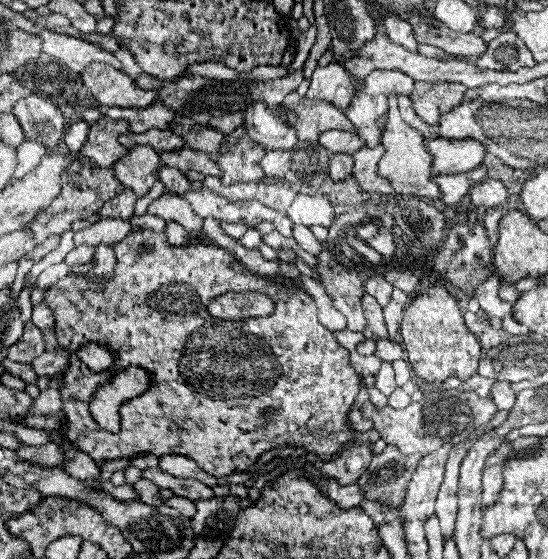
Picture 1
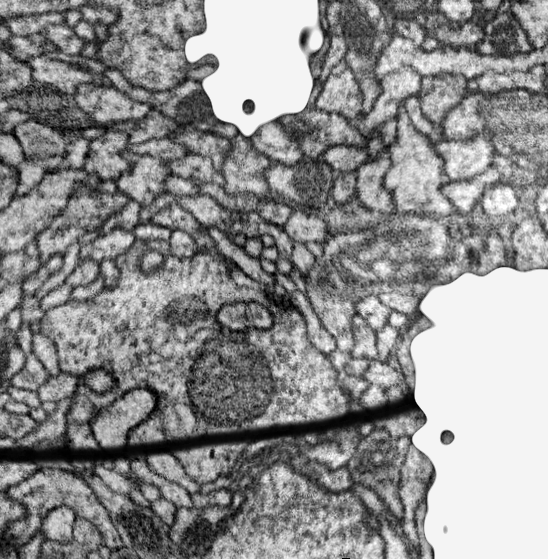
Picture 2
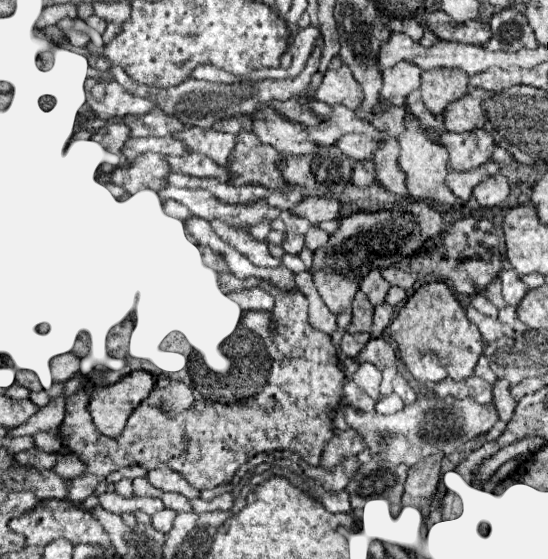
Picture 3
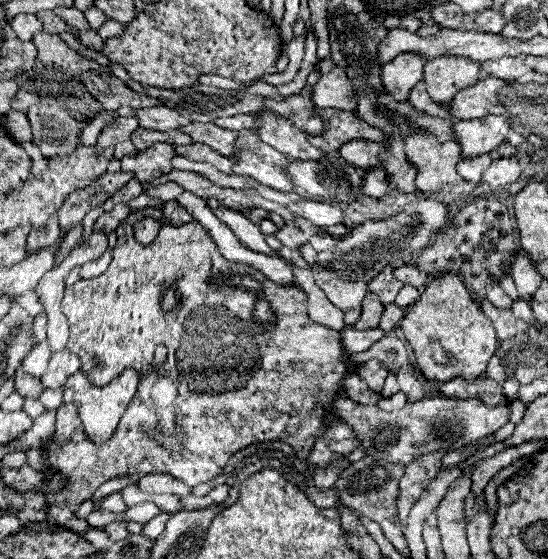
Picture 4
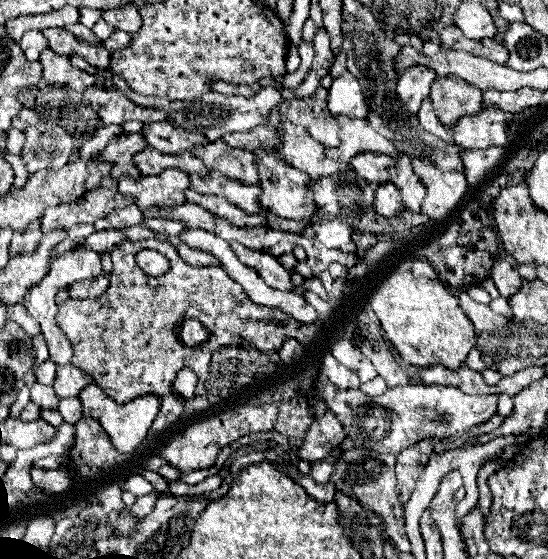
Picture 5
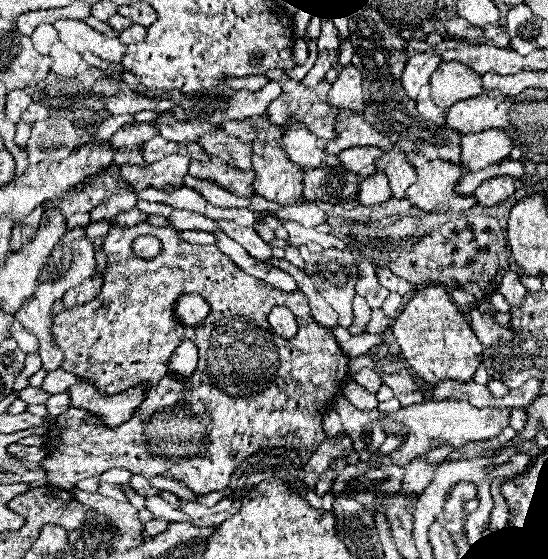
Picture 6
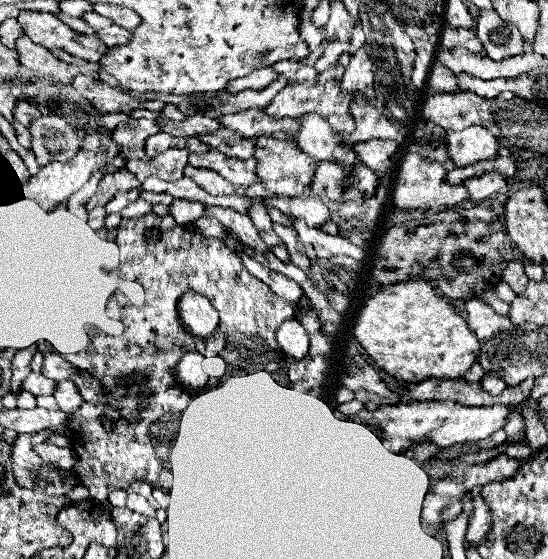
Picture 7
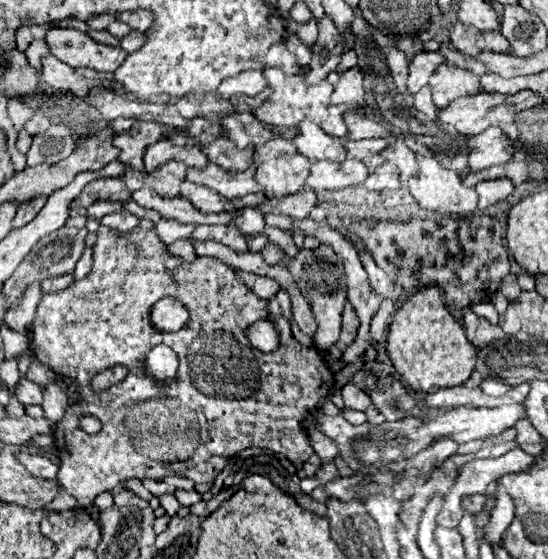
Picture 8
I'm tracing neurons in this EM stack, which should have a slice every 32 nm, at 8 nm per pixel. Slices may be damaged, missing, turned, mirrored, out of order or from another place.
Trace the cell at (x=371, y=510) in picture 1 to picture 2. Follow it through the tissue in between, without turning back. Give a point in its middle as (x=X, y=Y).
(x=374, y=503)

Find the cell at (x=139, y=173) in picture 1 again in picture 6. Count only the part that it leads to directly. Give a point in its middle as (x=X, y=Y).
(x=167, y=174)

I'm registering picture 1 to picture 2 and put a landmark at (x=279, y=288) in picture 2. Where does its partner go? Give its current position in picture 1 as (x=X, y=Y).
(x=282, y=273)

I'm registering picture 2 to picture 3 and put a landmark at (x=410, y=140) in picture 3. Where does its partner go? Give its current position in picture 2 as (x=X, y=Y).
(x=403, y=151)

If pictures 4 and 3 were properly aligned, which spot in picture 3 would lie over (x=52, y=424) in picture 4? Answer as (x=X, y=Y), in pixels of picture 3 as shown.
(x=59, y=412)

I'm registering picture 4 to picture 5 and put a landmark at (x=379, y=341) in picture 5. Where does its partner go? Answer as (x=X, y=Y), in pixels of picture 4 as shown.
(x=405, y=361)

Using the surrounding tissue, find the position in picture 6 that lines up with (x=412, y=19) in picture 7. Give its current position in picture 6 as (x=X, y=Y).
(x=408, y=22)

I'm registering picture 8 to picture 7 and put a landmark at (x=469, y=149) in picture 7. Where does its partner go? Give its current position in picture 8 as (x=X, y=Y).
(x=482, y=154)

